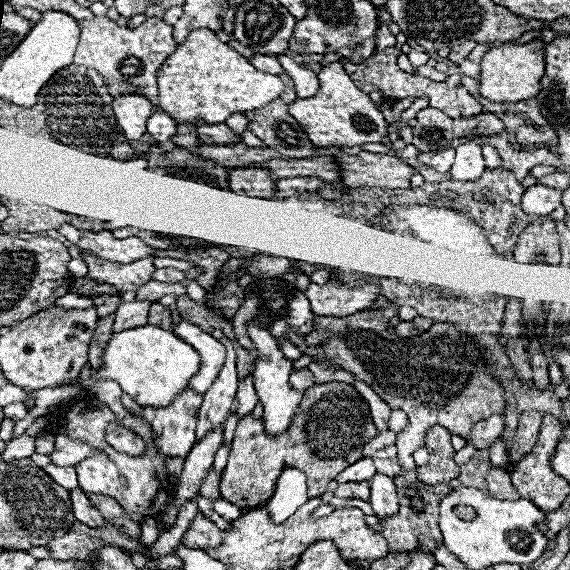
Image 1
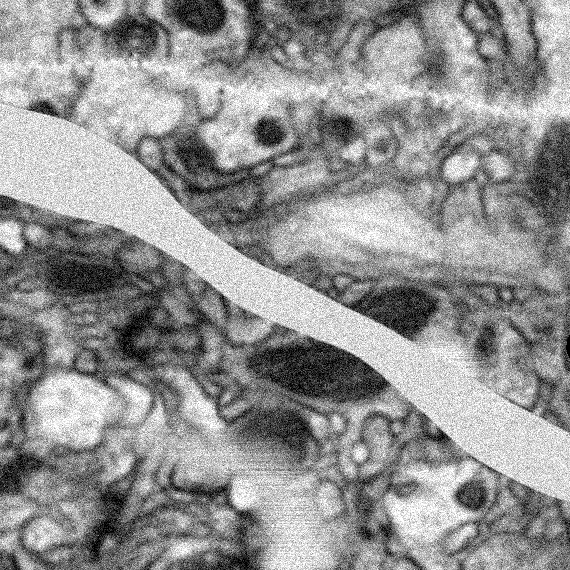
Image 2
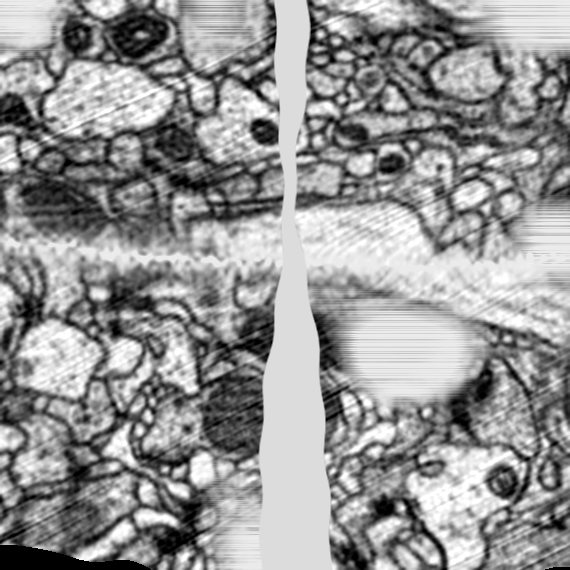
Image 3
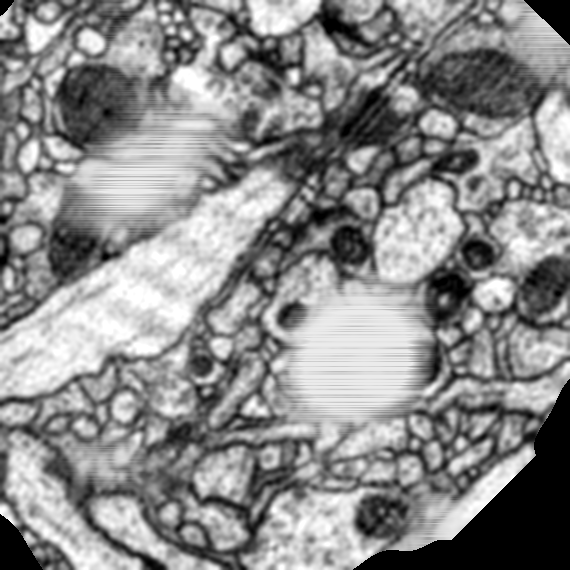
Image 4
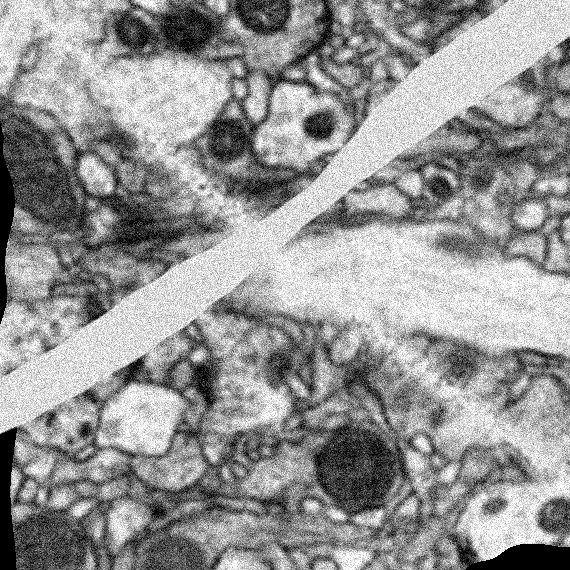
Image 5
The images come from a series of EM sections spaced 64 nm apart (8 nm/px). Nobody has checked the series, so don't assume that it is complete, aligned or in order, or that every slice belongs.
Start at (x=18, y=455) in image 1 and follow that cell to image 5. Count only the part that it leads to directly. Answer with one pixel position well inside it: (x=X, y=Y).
(x=63, y=497)

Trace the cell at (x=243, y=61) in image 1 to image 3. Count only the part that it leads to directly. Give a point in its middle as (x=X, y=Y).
(x=96, y=98)

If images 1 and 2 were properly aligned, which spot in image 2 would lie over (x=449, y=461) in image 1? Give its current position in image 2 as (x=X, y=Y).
(x=389, y=448)

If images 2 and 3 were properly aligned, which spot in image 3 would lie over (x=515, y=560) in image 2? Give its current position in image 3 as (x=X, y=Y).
(x=542, y=553)

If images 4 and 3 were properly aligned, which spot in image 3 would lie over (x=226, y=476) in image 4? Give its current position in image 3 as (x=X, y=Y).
(x=477, y=68)

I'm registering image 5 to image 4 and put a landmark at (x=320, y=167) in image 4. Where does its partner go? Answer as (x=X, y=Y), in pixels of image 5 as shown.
(x=214, y=229)

